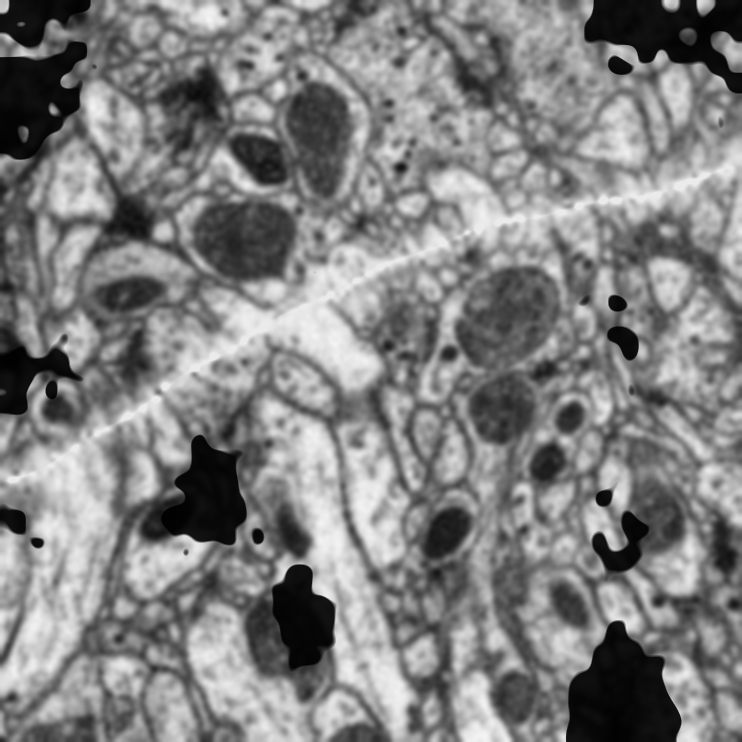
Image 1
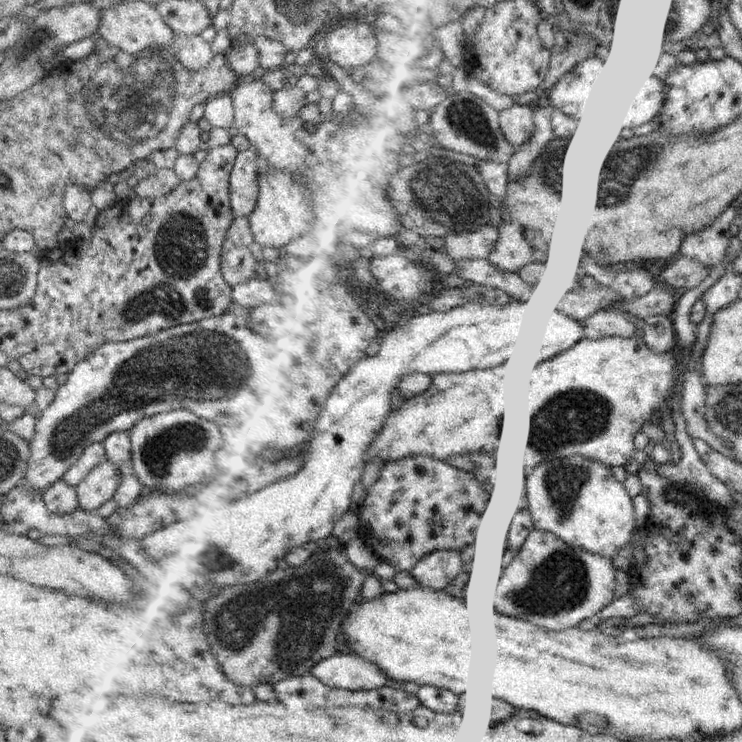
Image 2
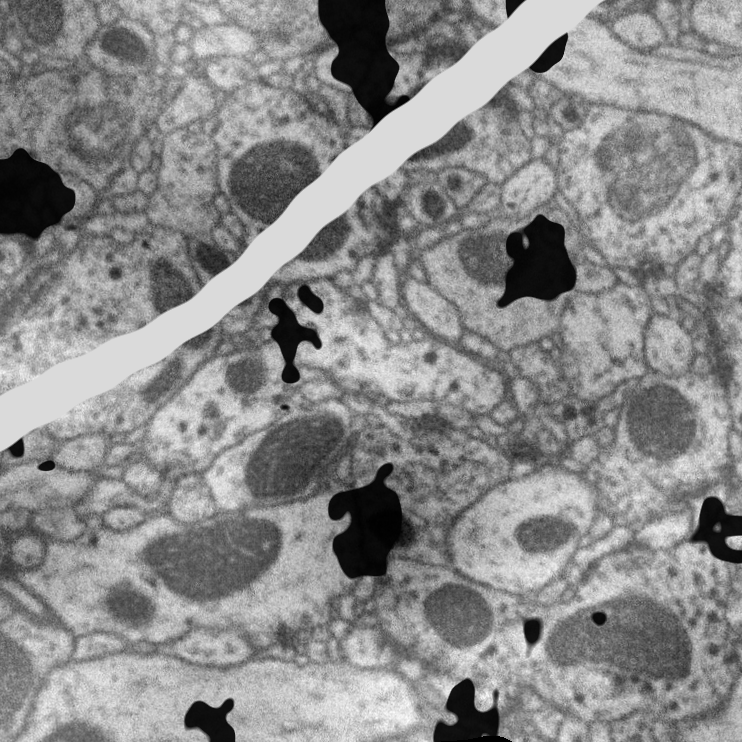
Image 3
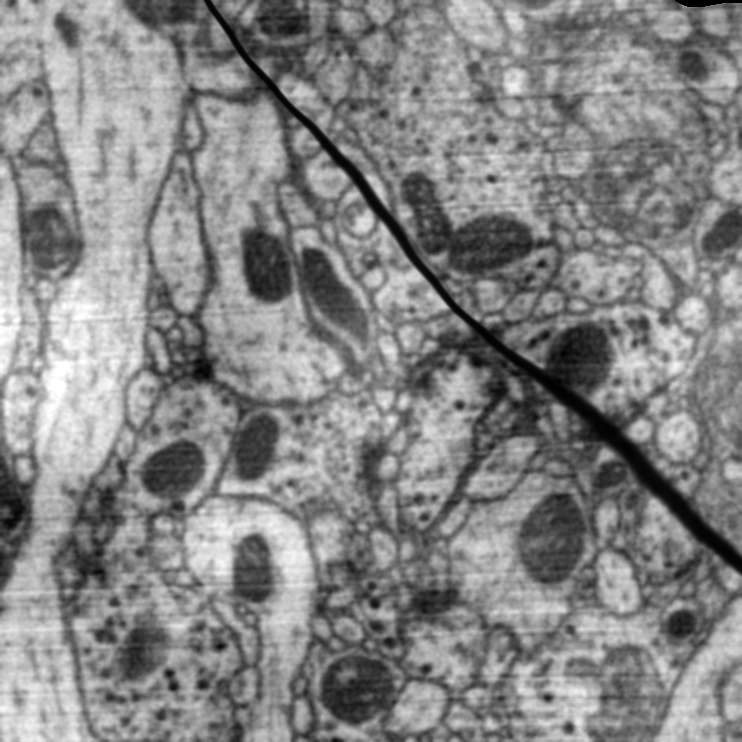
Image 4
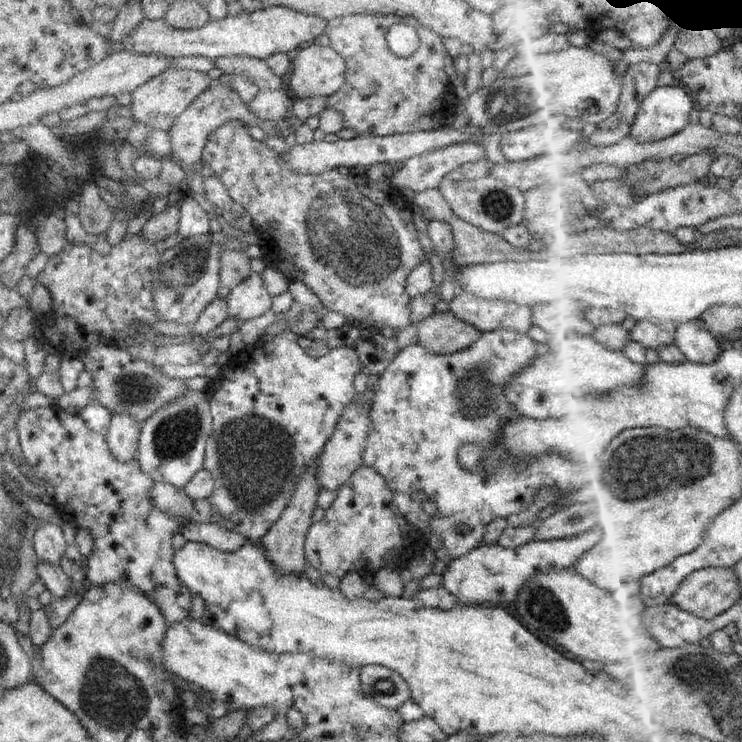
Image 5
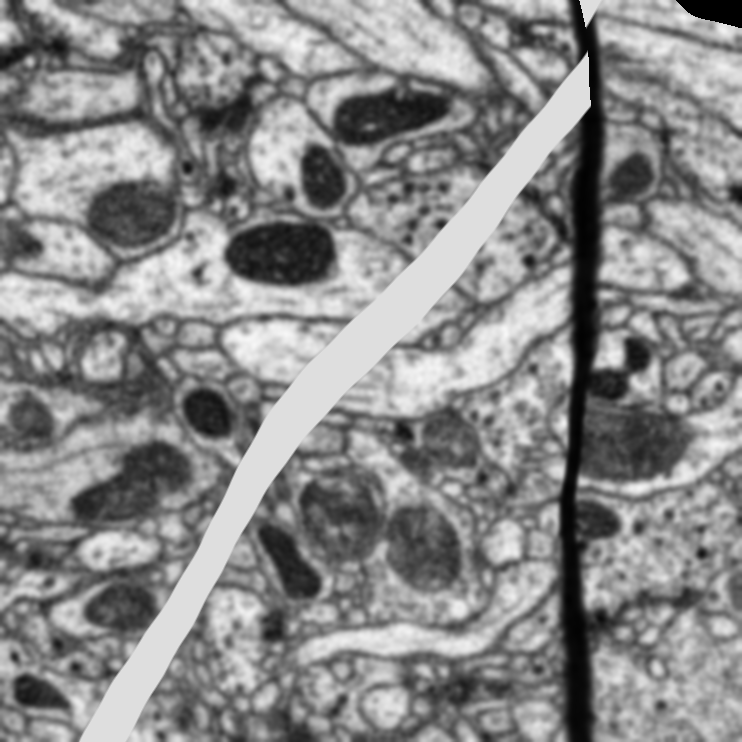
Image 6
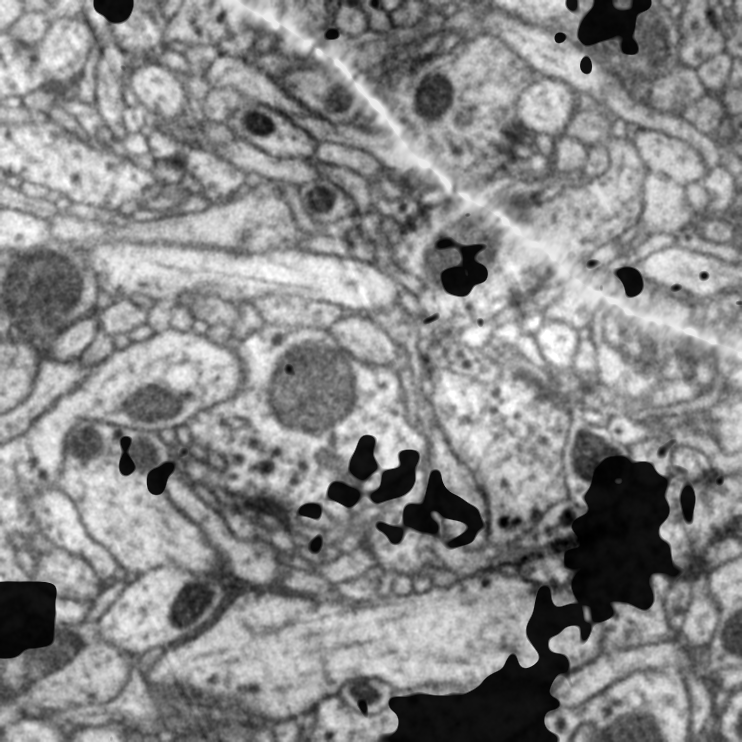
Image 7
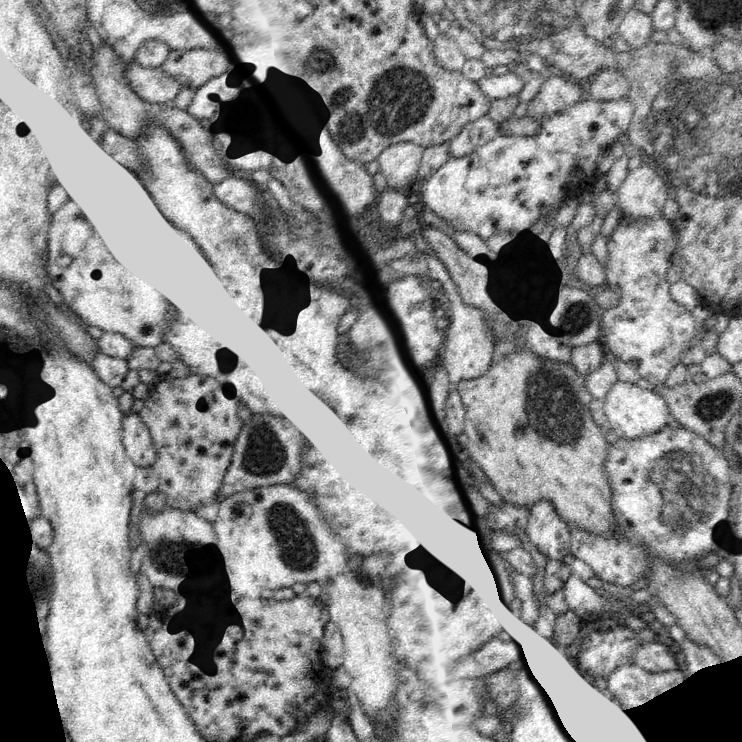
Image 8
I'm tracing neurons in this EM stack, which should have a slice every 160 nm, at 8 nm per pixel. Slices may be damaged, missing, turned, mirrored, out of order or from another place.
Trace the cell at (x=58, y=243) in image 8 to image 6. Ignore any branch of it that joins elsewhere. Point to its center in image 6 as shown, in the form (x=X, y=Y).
(x=401, y=382)

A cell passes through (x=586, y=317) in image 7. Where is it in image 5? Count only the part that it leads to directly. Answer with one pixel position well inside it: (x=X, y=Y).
(x=236, y=268)

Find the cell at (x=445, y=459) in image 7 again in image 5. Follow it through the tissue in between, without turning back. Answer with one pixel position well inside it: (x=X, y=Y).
(x=286, y=545)

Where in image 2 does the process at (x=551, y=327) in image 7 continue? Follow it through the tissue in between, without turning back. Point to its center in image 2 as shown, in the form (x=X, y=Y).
(x=284, y=200)

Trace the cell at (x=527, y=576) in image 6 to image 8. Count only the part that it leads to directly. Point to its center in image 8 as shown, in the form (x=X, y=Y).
(x=473, y=138)

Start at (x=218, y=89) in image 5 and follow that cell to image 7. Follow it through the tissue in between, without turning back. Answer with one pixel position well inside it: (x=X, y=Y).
(x=663, y=209)

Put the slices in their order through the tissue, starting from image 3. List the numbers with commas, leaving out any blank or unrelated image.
3, 4, 8, 2, 6, 1, 5, 7

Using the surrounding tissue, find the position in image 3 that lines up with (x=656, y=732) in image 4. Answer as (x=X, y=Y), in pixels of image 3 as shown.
(x=673, y=114)

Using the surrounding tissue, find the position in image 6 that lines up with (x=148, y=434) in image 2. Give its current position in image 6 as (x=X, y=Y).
(x=644, y=391)

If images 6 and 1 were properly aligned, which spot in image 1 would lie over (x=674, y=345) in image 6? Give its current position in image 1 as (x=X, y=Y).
(x=204, y=116)

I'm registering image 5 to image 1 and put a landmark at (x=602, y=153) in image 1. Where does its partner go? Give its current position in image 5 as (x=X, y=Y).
(x=188, y=113)

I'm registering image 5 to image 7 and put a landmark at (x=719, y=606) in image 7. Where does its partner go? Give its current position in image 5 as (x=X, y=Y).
(x=38, y=541)

